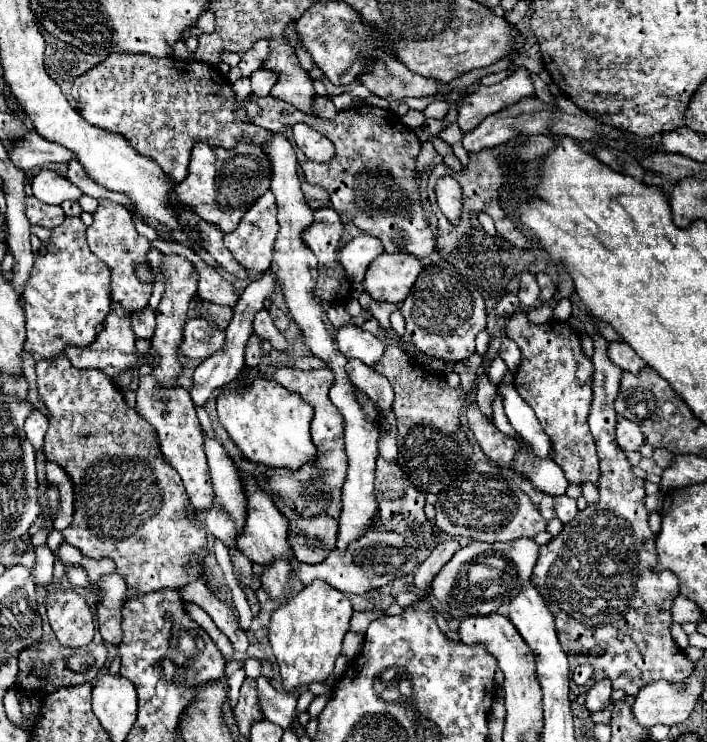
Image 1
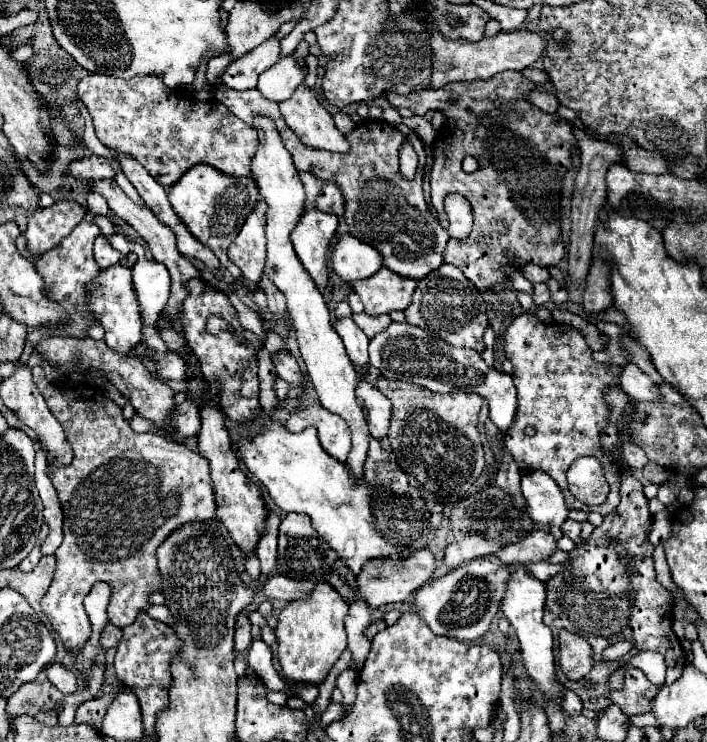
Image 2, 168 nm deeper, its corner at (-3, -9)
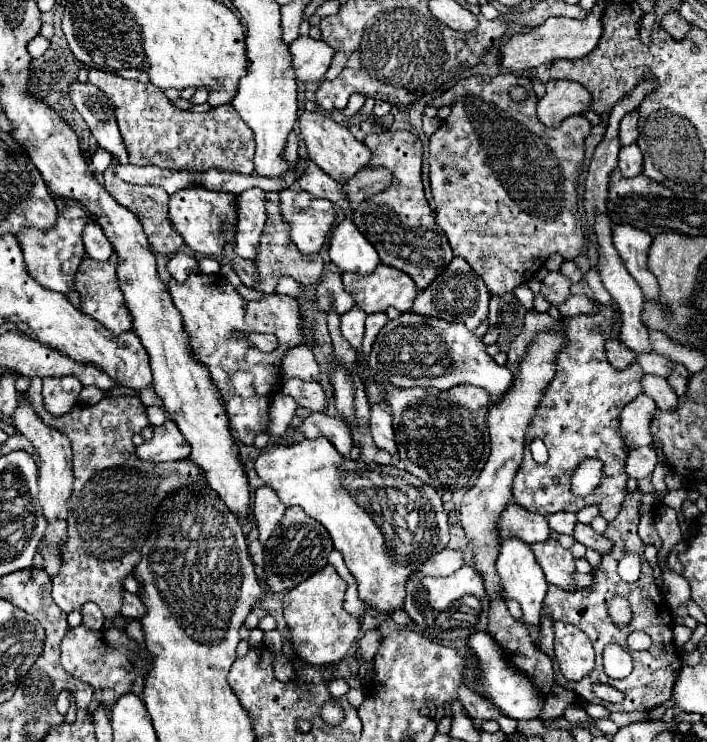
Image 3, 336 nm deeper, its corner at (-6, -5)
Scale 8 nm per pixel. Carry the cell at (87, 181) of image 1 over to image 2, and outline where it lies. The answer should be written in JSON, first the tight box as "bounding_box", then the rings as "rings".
{"bounding_box":[89,179,199,321],"rings":[[[113,179],[91,181],[91,183],[89,183],[89,191],[101,193],[101,195],[107,199],[109,209],[111,209],[117,217],[121,217],[127,225],[131,225],[131,227],[139,233],[139,237],[149,245],[149,249],[151,249],[151,253],[153,253],[153,259],[155,259],[157,263],[163,263],[163,265],[169,269],[169,273],[171,273],[171,297],[169,297],[167,305],[165,305],[165,317],[167,317],[167,321],[171,321],[171,319],[177,315],[175,311],[179,311],[181,301],[189,295],[187,289],[185,289],[185,283],[187,283],[189,279],[193,279],[193,277],[199,277],[197,267],[195,267],[187,257],[183,257],[183,255],[177,251],[173,231],[171,231],[169,227],[165,227],[165,223],[161,223],[161,221],[153,215],[153,211],[151,211],[147,205],[139,205],[139,203],[131,201],[131,199],[123,193],[123,189],[121,189]]]}

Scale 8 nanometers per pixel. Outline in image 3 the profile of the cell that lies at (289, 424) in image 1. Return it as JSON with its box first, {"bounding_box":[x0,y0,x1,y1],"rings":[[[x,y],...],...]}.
{"bounding_box":[256,437,450,613],"rings":[[[316,437],[292,445],[268,445],[256,459],[256,473],[268,487],[276,491],[286,507],[298,505],[312,519],[326,527],[332,537],[334,549],[342,553],[346,567],[358,581],[360,599],[380,611],[390,613],[402,607],[408,575],[416,571],[424,559],[436,551],[442,551],[450,539],[448,517],[442,509],[442,499],[432,487],[398,465],[382,467],[376,463],[368,465],[364,461],[352,461],[340,455],[328,439]]]}

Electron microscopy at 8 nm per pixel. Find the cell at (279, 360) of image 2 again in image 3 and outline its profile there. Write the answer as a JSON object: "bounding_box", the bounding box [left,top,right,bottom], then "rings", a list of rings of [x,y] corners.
{"bounding_box":[282,377,326,411],"rings":[[[290,377],[284,381],[282,391],[290,397],[294,397],[294,401],[310,411],[322,411],[326,407],[326,397],[322,387],[316,381],[302,381],[298,377]]]}

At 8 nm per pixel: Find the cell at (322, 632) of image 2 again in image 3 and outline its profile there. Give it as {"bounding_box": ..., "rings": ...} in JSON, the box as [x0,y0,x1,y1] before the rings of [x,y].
{"bounding_box":[284,567,360,665],"rings":[[[324,567],[324,571],[318,571],[316,575],[312,575],[312,579],[296,585],[286,593],[284,619],[292,637],[290,641],[294,653],[308,665],[340,663],[348,655],[352,643],[356,641],[360,623],[342,609],[344,593],[346,583],[340,579],[334,567]]]}

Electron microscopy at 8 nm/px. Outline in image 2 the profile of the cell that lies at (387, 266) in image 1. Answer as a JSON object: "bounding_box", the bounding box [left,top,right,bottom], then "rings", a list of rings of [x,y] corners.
{"bounding_box":[349,267,417,315],"rings":[[[381,267],[369,279],[349,283],[349,287],[361,297],[365,313],[383,315],[389,311],[405,311],[411,303],[417,281],[405,279],[387,267]]]}

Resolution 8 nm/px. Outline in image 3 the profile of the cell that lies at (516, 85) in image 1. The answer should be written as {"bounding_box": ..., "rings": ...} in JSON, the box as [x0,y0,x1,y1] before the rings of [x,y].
{"bounding_box":[538,81,590,127],"rings":[[[554,81],[546,83],[546,95],[538,101],[540,121],[548,127],[556,127],[560,119],[588,111],[590,95],[576,81]]]}

